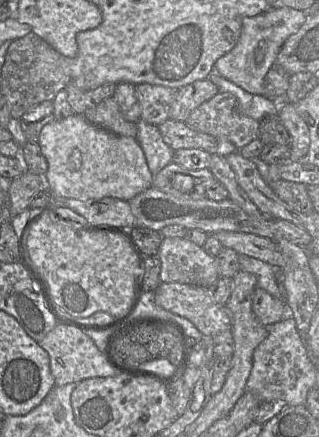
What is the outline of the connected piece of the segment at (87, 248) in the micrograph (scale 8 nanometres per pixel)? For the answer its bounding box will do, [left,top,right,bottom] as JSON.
[21,212,137,318]

